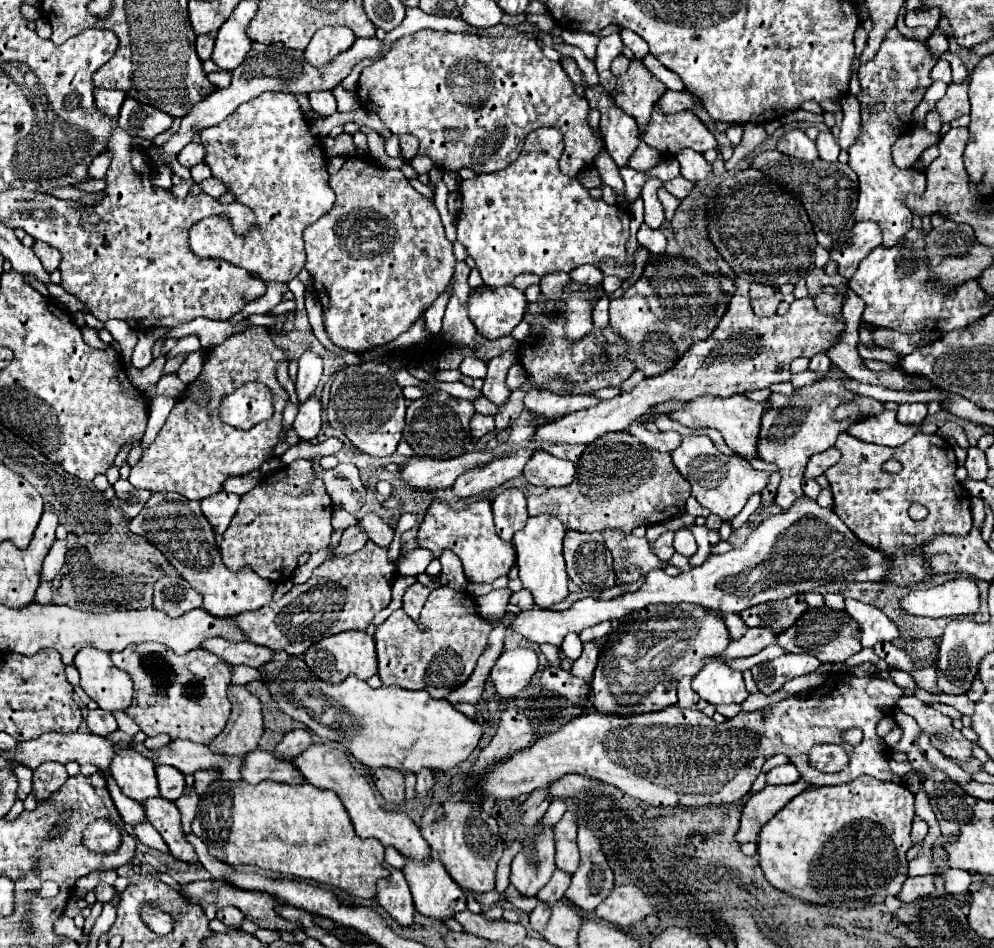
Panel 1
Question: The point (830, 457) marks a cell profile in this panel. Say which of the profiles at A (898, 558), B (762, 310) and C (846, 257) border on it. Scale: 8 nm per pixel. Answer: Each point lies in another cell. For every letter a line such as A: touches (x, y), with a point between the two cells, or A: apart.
A: touches (836, 462)
B: apart
C: apart

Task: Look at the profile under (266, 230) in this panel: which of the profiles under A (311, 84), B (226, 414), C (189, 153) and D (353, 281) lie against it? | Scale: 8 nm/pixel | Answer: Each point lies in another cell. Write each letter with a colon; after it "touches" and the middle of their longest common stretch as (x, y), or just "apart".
A: touches (246, 102)
B: apart
C: touches (204, 151)
D: touches (317, 219)

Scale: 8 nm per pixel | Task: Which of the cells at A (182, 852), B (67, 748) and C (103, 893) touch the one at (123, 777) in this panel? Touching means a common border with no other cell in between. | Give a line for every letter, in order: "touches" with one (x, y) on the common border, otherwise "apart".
A: touches (150, 798)
B: touches (115, 757)
C: apart

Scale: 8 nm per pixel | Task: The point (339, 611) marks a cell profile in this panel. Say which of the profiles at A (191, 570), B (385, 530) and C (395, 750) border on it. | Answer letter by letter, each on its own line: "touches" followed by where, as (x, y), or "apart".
A: touches (252, 610)
B: touches (376, 544)
C: touches (288, 654)

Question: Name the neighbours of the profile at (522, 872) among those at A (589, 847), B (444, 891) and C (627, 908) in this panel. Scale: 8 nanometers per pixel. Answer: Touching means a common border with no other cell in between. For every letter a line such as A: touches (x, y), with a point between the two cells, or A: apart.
A: apart
B: apart
C: apart

